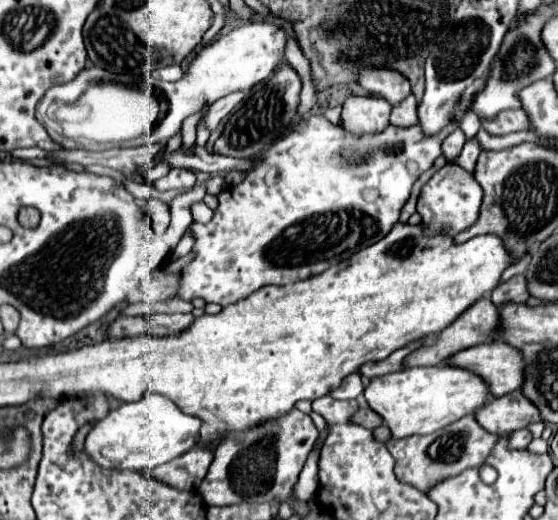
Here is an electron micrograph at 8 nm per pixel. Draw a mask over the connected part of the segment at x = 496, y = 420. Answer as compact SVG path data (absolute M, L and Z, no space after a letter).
M511 391L503 397L487 401L473 415L477 423L493 435L513 433L517 429L525 429L527 425L541 421L537 407L533 407L533 403L529 403L529 399L521 395L521 391Z

